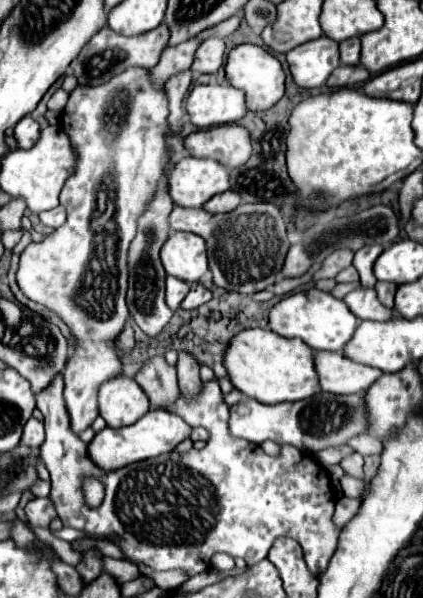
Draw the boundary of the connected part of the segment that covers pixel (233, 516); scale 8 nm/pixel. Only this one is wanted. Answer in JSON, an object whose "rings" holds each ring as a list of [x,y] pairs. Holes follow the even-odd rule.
{"rings":[[[59,375],[47,389],[43,389],[43,393],[37,395],[37,409],[45,415],[45,421],[43,421],[43,423],[45,423],[45,441],[43,441],[43,445],[41,445],[41,461],[45,463],[45,467],[47,467],[49,473],[51,473],[51,495],[49,495],[49,497],[51,497],[51,501],[53,501],[53,505],[55,505],[55,509],[57,509],[57,515],[61,517],[61,521],[63,521],[65,527],[79,529],[79,531],[83,531],[85,535],[91,535],[91,537],[115,539],[115,545],[125,553],[127,559],[141,561],[143,565],[147,565],[147,567],[153,569],[153,571],[173,571],[173,569],[179,569],[179,571],[183,571],[183,573],[189,575],[189,577],[199,575],[199,573],[203,573],[203,571],[209,571],[209,569],[211,569],[211,557],[213,557],[215,553],[229,553],[231,557],[241,557],[241,559],[245,559],[247,565],[255,565],[255,563],[259,563],[261,559],[267,557],[267,553],[269,553],[269,549],[271,549],[271,545],[273,545],[273,541],[275,541],[277,537],[291,537],[291,539],[295,539],[295,541],[301,545],[305,561],[307,561],[307,567],[309,567],[315,575],[319,575],[319,573],[323,573],[323,571],[327,569],[327,565],[329,565],[329,561],[331,561],[331,557],[333,557],[333,553],[335,553],[337,537],[339,537],[339,529],[337,529],[337,527],[333,525],[333,521],[331,521],[333,507],[335,507],[335,497],[333,497],[333,491],[331,491],[331,477],[329,477],[329,473],[325,473],[325,469],[319,465],[319,461],[317,461],[313,455],[309,455],[309,453],[297,449],[295,445],[281,445],[279,455],[267,455],[259,445],[253,445],[253,443],[243,441],[243,439],[233,439],[233,437],[229,437],[229,429],[227,429],[229,405],[227,405],[225,399],[223,399],[223,393],[221,393],[221,389],[219,389],[219,381],[217,381],[217,379],[205,381],[205,383],[201,385],[201,391],[199,391],[197,395],[193,395],[193,397],[187,397],[187,395],[181,393],[181,395],[177,397],[177,401],[173,401],[173,403],[169,403],[169,405],[165,407],[165,409],[169,409],[169,411],[181,415],[187,423],[203,423],[203,427],[211,433],[211,437],[209,437],[209,441],[207,441],[207,447],[203,447],[201,451],[191,449],[191,451],[187,451],[187,453],[183,453],[183,455],[179,455],[179,453],[165,453],[165,455],[159,455],[159,457],[153,457],[153,459],[145,459],[145,461],[139,461],[139,463],[131,463],[131,465],[125,465],[125,467],[113,469],[113,471],[105,471],[105,469],[101,469],[99,465],[95,465],[93,459],[91,459],[89,453],[87,453],[87,443],[81,441],[77,435],[71,433],[71,429],[69,429],[69,415],[67,415],[65,401],[63,401],[63,379],[61,379],[61,375]],[[85,475],[97,477],[99,481],[105,483],[105,499],[103,499],[101,507],[97,507],[97,509],[89,509],[89,507],[83,503],[81,479],[83,479]]]}

